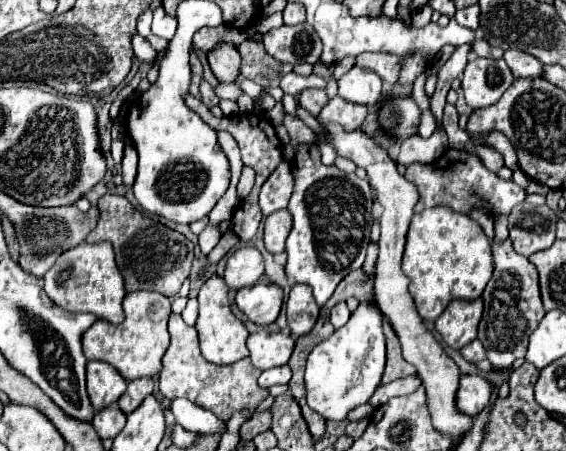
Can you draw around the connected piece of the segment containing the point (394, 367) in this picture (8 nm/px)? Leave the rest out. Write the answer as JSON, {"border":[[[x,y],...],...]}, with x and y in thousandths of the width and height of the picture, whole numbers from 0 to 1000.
{"border":[[[678,707],[678,743],[682,743],[682,761],[686,761],[686,778],[689,778],[689,792],[682,800],[682,823],[678,823],[678,836],[675,836],[675,849],[689,849],[703,836],[721,836],[721,831],[731,831],[731,814],[721,809],[714,796],[710,796],[710,778],[707,778],[707,761],[703,761],[703,743],[696,738],[696,729],[689,725],[689,712]]]}

